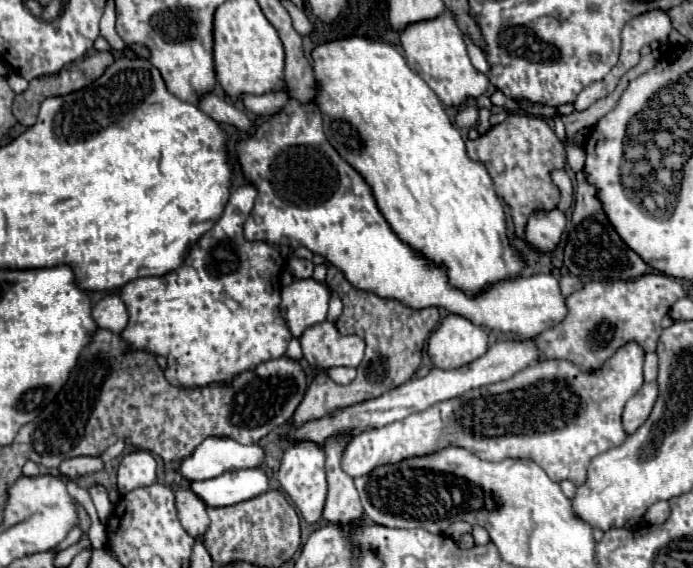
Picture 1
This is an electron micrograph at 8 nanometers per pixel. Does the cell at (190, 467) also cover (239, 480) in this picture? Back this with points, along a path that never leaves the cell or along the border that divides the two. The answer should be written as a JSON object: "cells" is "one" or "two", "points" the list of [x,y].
{"cells":"two","points":[[191,483],[194,481],[205,481],[206,479],[213,479],[214,477],[222,476],[224,473],[230,471],[239,471],[242,469],[261,467]]}

